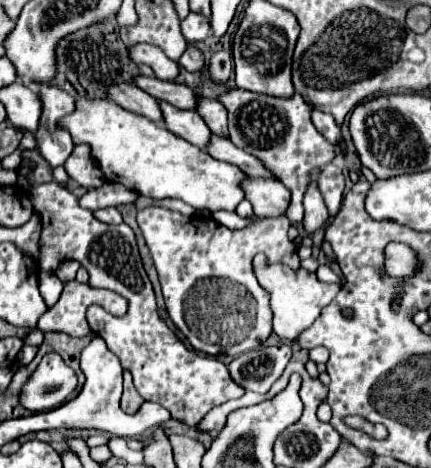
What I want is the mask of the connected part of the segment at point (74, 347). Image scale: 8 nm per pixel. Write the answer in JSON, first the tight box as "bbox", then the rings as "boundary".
{"bbox":[40,332,80,362],"boundary":[[[46,332],[44,344],[40,346],[40,354],[46,352],[64,354],[64,362],[70,362],[70,352],[80,352],[80,338],[68,338],[62,332]]]}

